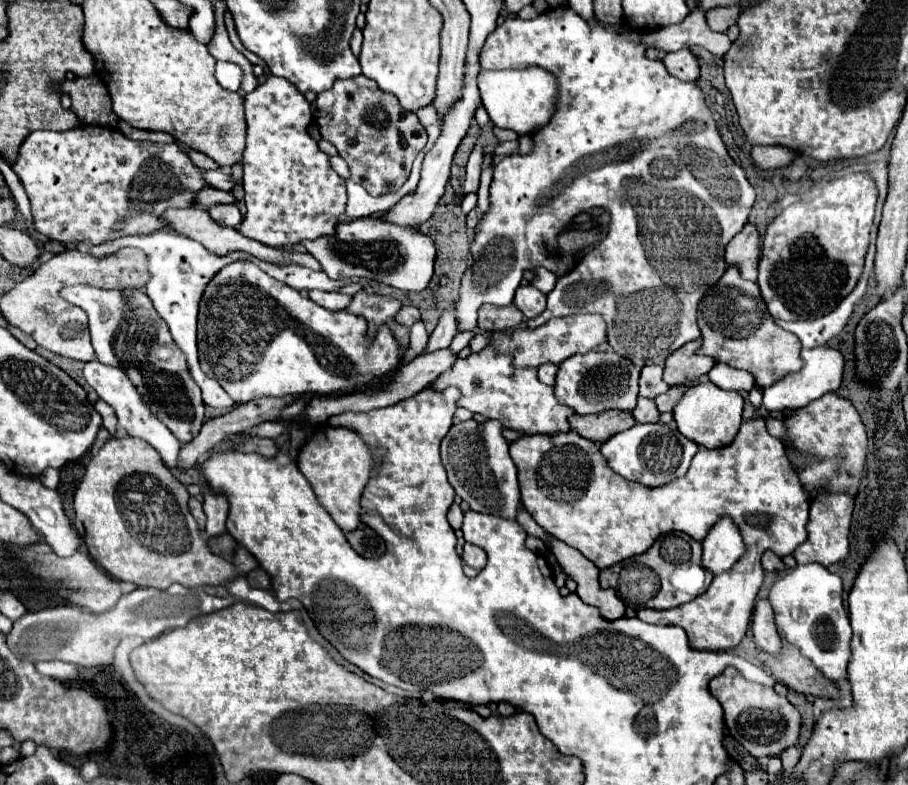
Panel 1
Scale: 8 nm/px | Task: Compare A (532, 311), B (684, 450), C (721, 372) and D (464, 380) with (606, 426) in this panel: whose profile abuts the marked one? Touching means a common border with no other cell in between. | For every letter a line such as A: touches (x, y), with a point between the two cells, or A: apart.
A: apart
B: touches (619, 432)
C: apart
D: touches (568, 421)

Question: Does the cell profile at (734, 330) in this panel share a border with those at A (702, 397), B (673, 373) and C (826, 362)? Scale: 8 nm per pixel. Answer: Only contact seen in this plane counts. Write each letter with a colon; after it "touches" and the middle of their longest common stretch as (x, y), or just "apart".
A: apart
B: touches (704, 355)
C: touches (789, 372)

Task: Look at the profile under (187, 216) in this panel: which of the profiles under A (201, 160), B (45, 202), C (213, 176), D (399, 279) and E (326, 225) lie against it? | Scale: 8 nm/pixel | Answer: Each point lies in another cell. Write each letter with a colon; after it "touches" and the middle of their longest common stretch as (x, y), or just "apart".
A: apart
B: touches (169, 208)
C: apart
D: touches (316, 259)
E: touches (256, 240)

